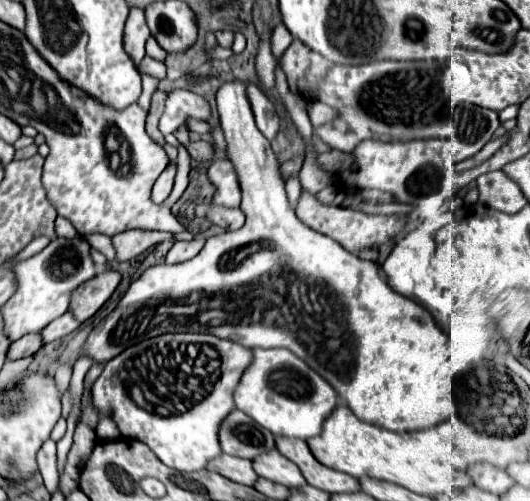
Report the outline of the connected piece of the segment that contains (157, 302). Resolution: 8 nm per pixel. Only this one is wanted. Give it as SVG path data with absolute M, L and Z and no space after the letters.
M231 80L231 82L225 82L219 92L217 92L217 110L219 110L219 118L221 118L221 126L223 126L223 132L225 132L225 140L227 140L227 158L233 162L235 170L237 170L237 176L239 176L239 184L241 184L241 192L243 192L243 200L241 200L241 210L245 212L245 224L243 228L235 230L235 232L223 232L223 234L217 234L217 236L211 236L207 238L203 250L187 260L187 262L181 262L181 264L173 264L173 266L167 266L167 264L159 264L159 266L153 266L153 268L147 268L131 286L129 290L125 292L125 296L121 298L121 302L117 304L117 308L101 320L101 324L97 324L91 334L87 336L87 340L83 342L81 346L81 352L79 356L89 356L93 362L97 364L105 364L109 360L113 360L113 356L121 354L125 348L133 346L135 342L141 342L141 340L149 340L153 336L159 336L159 334L167 334L167 332L209 332L213 336L219 336L219 338L227 338L227 340L233 340L245 348L287 348L291 350L293 354L297 354L301 360L305 360L319 376L323 376L335 390L337 394L341 396L343 402L347 402L347 406L355 412L357 418L369 422L369 424L375 424L375 426L381 426L385 430L397 430L397 432L403 432L403 430L423 430L423 428L431 428L431 426L437 426L439 422L447 420L451 414L455 414L455 404L451 404L451 410L449 410L449 396L451 396L451 372L447 372L447 354L445 354L445 348L447 348L447 340L449 336L435 324L433 316L423 308L419 306L417 302L393 292L389 288L389 284L383 280L383 276L379 274L379 268L375 262L369 262L369 260L361 260L357 258L355 254L351 252L345 252L343 246L339 246L335 240L327 238L325 234L317 234L315 230L311 230L309 226L305 226L293 212L293 208L289 206L287 202L287 196L285 196L285 184L279 176L279 164L277 164L277 158L269 146L269 140L265 140L265 136L261 136L255 120L253 120L253 110L251 110L251 104L249 104L249 96L247 96L247 82L245 80Z

